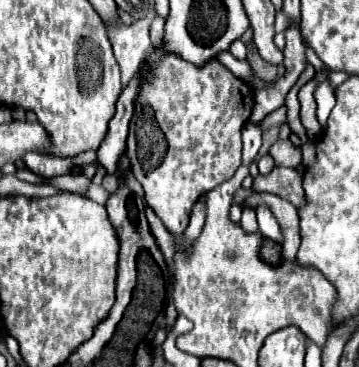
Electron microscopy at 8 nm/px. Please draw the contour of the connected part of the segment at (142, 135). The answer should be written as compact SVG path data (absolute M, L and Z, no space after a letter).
M154 48L146 56L146 62L148 64L140 68L140 92L134 102L126 156L130 166L136 167L133 173L143 187L145 201L158 210L158 218L172 234L182 234L188 226L190 210L196 200L208 190L216 188L220 182L232 178L240 166L240 132L254 108L254 88L248 82L236 78L218 60L208 60L202 66L196 66L178 54Z

